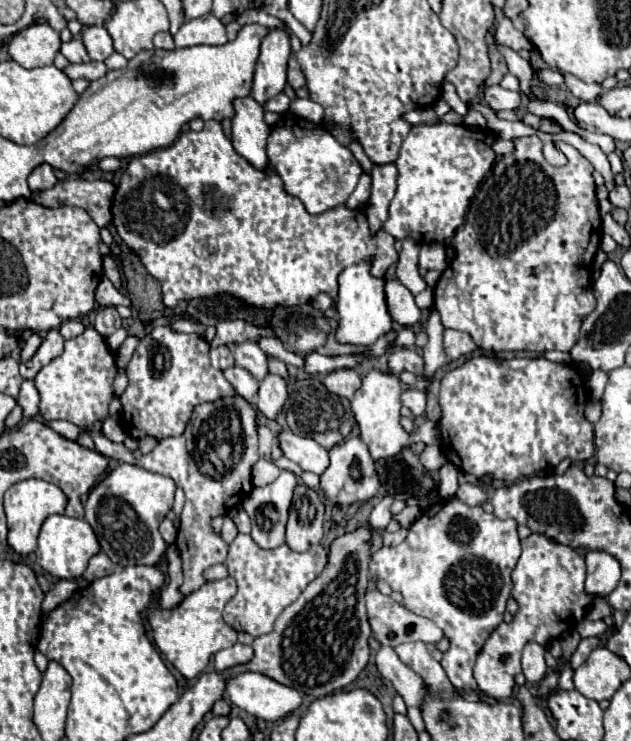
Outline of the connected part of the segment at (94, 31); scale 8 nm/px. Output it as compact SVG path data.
M84 27L82 41L88 49L88 55L92 61L104 61L114 53L112 37L104 27Z

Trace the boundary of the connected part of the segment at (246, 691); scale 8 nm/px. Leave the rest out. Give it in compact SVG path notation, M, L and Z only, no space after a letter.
M252 671L228 677L226 697L236 707L264 721L278 721L296 711L302 703L302 697L296 689Z

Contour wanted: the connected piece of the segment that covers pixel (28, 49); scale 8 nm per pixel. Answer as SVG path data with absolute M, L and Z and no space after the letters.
M36 23L12 37L12 41L8 43L8 53L18 65L26 69L34 69L34 67L52 65L60 45L62 41L58 31L54 31L46 23Z

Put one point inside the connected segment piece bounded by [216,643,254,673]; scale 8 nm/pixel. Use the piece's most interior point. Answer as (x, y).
(228, 657)

